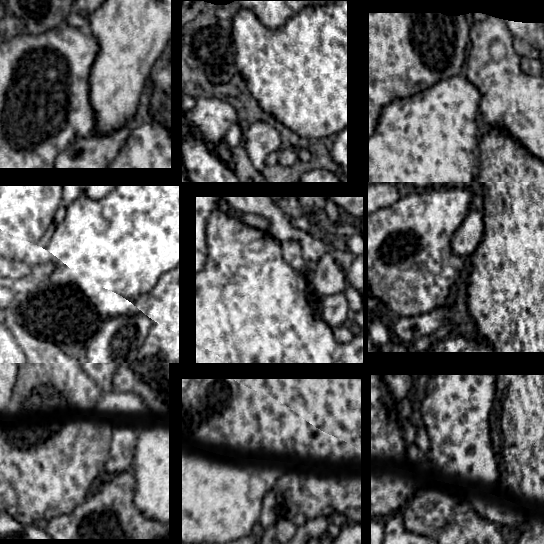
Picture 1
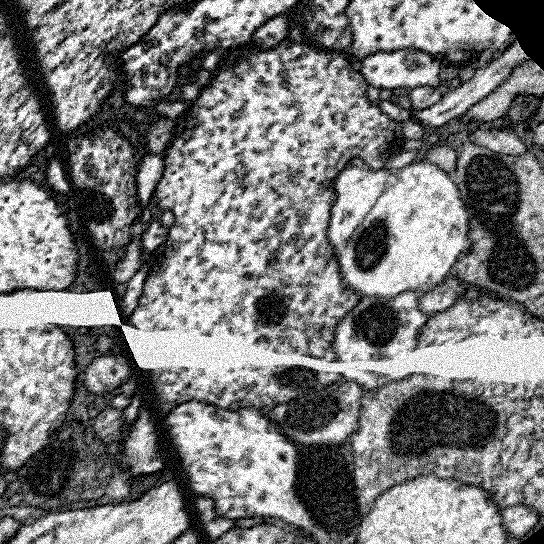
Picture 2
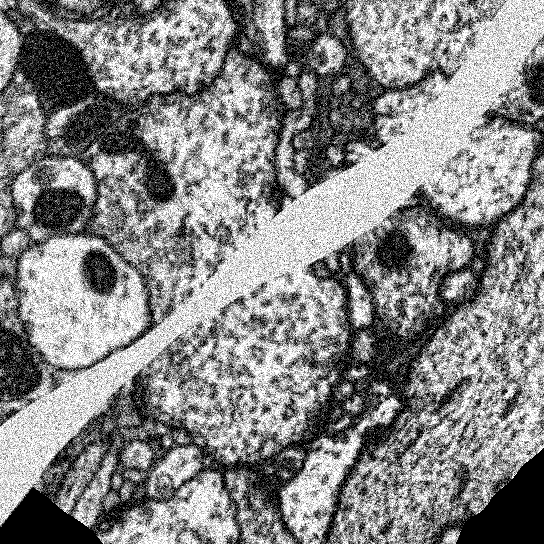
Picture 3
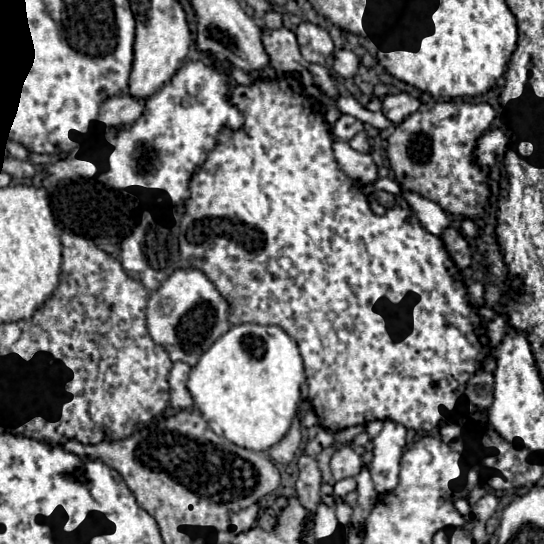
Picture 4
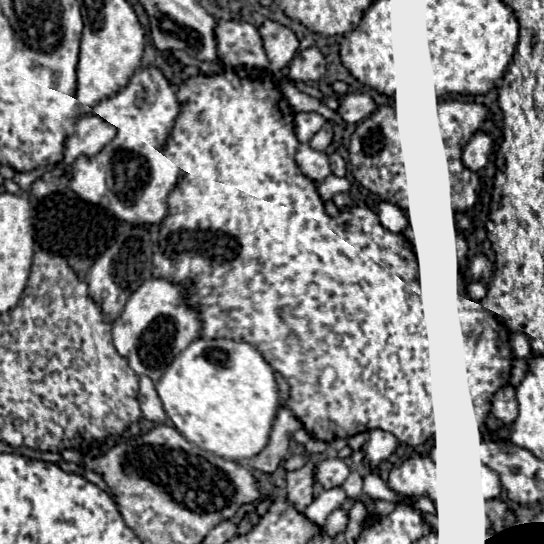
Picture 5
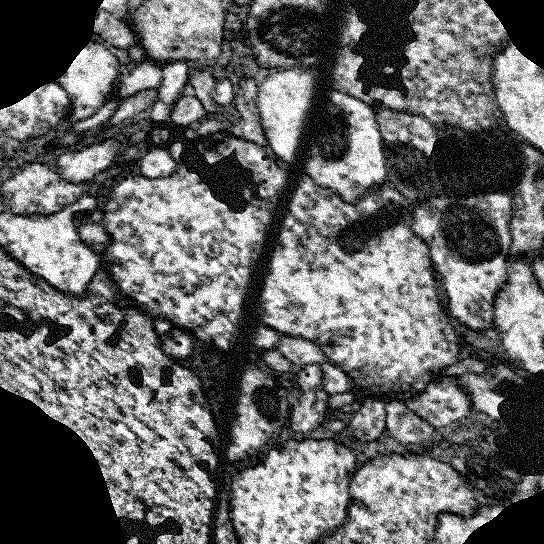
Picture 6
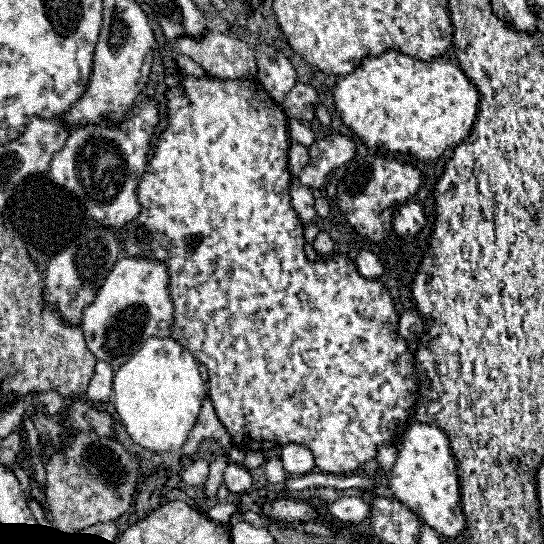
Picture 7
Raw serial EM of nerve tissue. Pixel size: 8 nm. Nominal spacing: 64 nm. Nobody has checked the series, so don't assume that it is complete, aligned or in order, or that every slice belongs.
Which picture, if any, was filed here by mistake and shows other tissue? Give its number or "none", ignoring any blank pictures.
none

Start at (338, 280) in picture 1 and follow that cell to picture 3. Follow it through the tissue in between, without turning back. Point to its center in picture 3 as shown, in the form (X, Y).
(300, 158)

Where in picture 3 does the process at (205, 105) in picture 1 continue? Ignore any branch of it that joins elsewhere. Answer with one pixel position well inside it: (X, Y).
(306, 15)

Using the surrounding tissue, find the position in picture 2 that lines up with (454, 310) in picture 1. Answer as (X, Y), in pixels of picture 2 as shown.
(99, 117)

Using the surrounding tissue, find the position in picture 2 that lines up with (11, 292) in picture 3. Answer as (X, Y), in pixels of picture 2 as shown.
(457, 262)

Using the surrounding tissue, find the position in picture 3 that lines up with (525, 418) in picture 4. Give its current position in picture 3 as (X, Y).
(306, 512)

